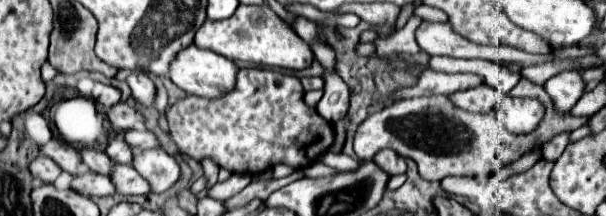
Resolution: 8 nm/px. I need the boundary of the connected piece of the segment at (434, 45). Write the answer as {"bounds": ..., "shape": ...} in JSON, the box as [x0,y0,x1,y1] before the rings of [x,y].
{"bounds":[416,21,550,65],"shape":[[[424,21],[416,31],[416,41],[428,55],[448,55],[462,59],[488,59],[488,61],[506,59],[506,61],[520,61],[524,65],[538,65],[550,61],[548,55],[538,57],[512,47],[478,45],[468,39],[460,39],[460,35],[456,35],[456,31],[448,23]]]}

